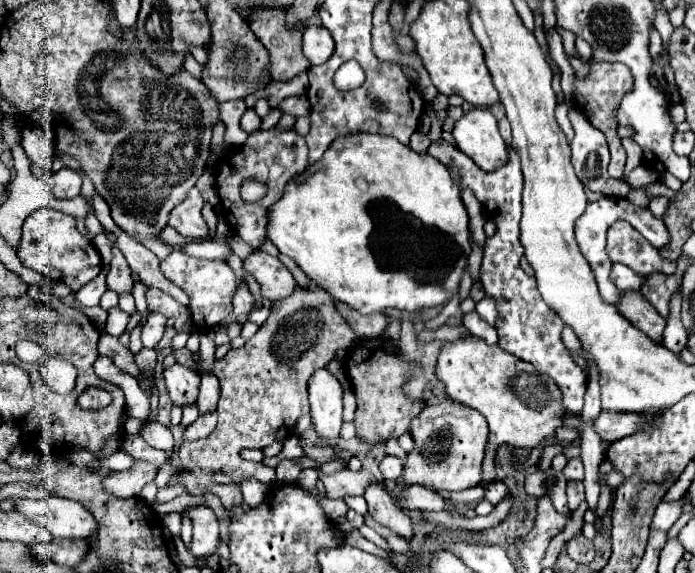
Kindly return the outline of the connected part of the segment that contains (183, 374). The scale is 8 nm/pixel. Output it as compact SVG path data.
M174 364L170 368L164 368L164 380L166 380L168 394L176 406L186 406L186 404L196 402L200 374L192 372L186 366Z

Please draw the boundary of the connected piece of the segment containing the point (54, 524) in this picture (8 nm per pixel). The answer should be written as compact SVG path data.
M48 496L48 500L14 500L16 510L34 524L48 528L54 538L92 538L96 534L96 520L78 502Z

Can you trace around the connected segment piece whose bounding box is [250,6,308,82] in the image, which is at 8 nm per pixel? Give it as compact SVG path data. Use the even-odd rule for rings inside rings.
M254 8L250 28L272 56L274 80L288 82L298 76L298 72L308 70L308 60L302 56L302 32L300 28L286 26L284 8Z

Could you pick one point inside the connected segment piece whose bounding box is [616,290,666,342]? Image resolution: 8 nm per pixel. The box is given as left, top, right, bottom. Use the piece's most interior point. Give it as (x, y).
(633, 305)

